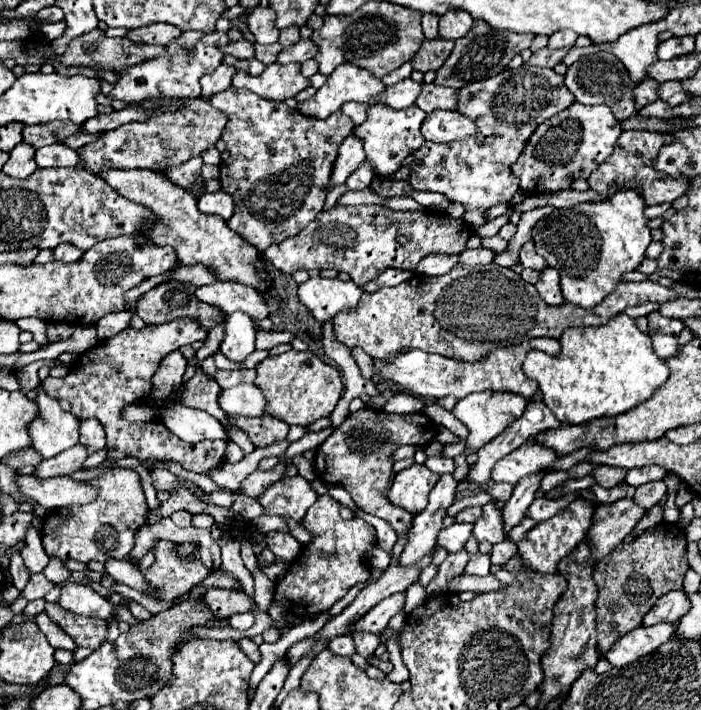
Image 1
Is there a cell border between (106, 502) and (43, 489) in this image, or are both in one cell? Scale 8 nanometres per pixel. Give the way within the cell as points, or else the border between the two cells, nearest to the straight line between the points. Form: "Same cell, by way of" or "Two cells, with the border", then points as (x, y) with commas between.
Two cells, with the border (48, 511), (58, 510), (68, 505), (93, 503), (97, 500), (98, 488), (94, 487), (90, 482)

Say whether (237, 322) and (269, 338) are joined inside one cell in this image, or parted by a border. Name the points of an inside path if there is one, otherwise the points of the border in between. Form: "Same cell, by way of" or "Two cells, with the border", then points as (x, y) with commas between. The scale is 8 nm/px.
Two cells, with the border (254, 320), (254, 328), (256, 330), (256, 350)

